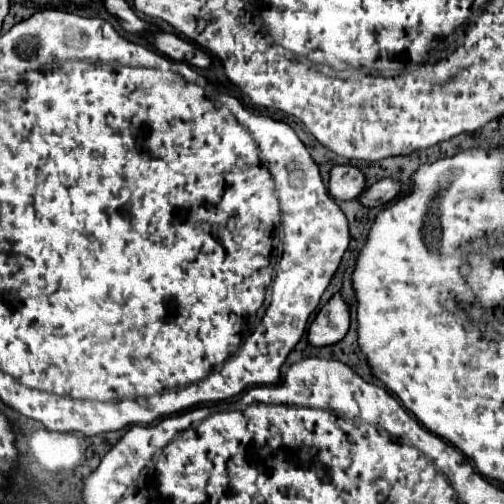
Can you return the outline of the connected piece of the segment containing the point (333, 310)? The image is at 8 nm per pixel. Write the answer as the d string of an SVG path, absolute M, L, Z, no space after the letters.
M335 294L309 326L307 340L311 346L331 346L345 338L349 330L349 310L339 294Z

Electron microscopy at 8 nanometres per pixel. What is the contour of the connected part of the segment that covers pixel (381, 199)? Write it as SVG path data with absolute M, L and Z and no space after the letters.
M385 178L369 188L365 188L359 196L357 196L357 202L365 208L381 208L385 206L389 200L393 200L399 192L399 182L391 180L391 178Z

